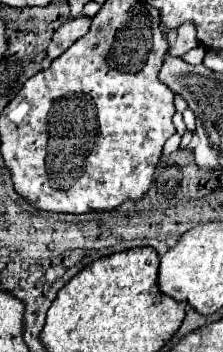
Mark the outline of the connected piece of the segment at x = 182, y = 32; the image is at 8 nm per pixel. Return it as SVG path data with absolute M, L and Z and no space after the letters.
M182 24L178 28L178 40L176 44L168 50L172 56L184 56L188 50L192 50L194 46L198 46L198 40L196 40L196 34L194 34L194 24Z

